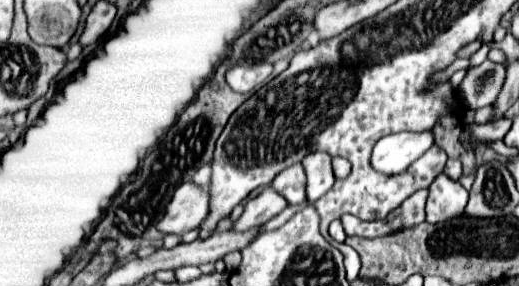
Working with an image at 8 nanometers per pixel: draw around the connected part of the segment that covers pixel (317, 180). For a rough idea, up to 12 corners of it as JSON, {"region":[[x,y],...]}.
{"region":[[331,156],[303,158],[307,202],[313,204],[335,182]]}

